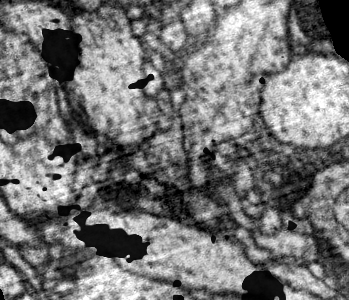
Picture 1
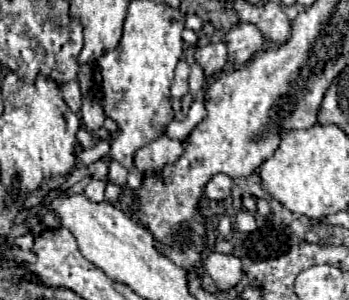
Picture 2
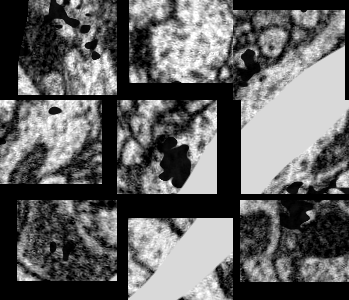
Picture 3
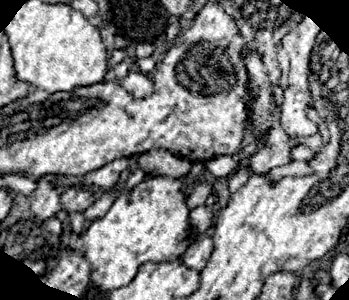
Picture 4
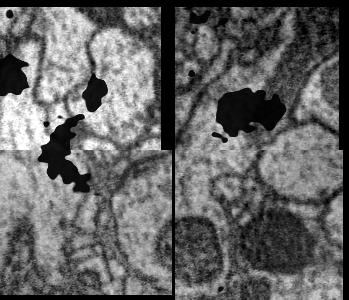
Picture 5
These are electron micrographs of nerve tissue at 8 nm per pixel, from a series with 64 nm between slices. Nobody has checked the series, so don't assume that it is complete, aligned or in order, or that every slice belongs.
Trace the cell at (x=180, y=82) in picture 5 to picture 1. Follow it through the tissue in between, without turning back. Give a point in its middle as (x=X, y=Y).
(x=173, y=36)

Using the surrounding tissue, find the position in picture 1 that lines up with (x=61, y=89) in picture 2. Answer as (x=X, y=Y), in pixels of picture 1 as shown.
(x=44, y=128)

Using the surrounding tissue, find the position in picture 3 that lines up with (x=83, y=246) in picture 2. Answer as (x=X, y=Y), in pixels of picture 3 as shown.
(x=132, y=254)

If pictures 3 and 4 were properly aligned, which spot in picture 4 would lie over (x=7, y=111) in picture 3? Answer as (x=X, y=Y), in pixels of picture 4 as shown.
(x=308, y=274)

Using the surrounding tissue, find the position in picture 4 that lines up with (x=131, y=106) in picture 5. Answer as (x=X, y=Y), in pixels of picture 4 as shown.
(x=140, y=211)

